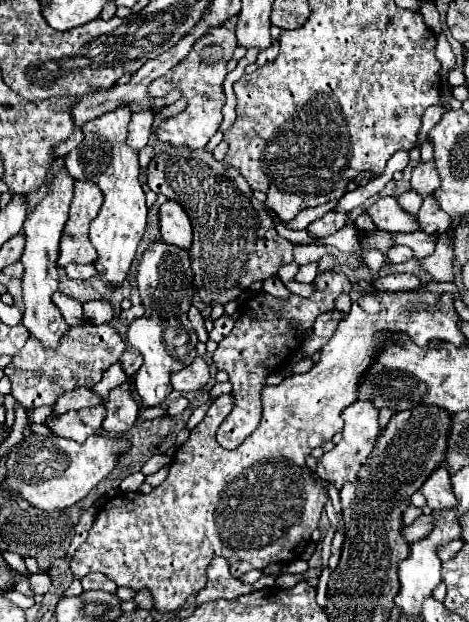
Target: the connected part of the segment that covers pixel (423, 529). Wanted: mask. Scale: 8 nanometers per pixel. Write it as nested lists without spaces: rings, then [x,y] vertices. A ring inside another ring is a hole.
[[[421,515],[419,519],[413,521],[413,525],[409,525],[409,527],[403,529],[403,537],[405,537],[409,543],[413,543],[413,541],[419,541],[419,539],[427,537],[427,535],[431,533],[431,529],[433,529],[431,517]]]

